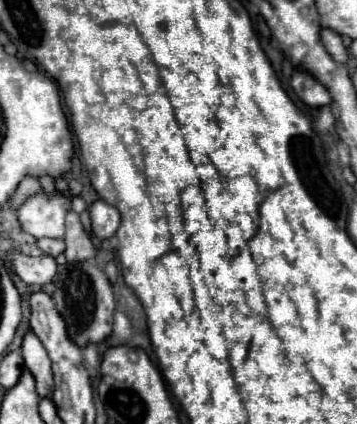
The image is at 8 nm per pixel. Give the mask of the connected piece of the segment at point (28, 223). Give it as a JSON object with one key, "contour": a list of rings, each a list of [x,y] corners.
{"contour":[[[45,193],[31,197],[19,209],[19,225],[25,233],[33,237],[65,237],[65,215],[69,211],[71,197],[53,195],[47,197]]]}

